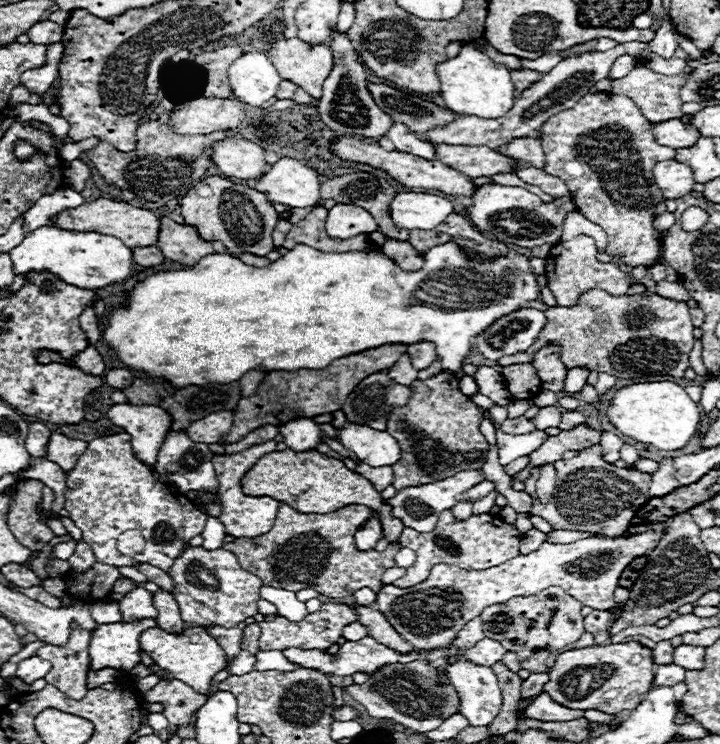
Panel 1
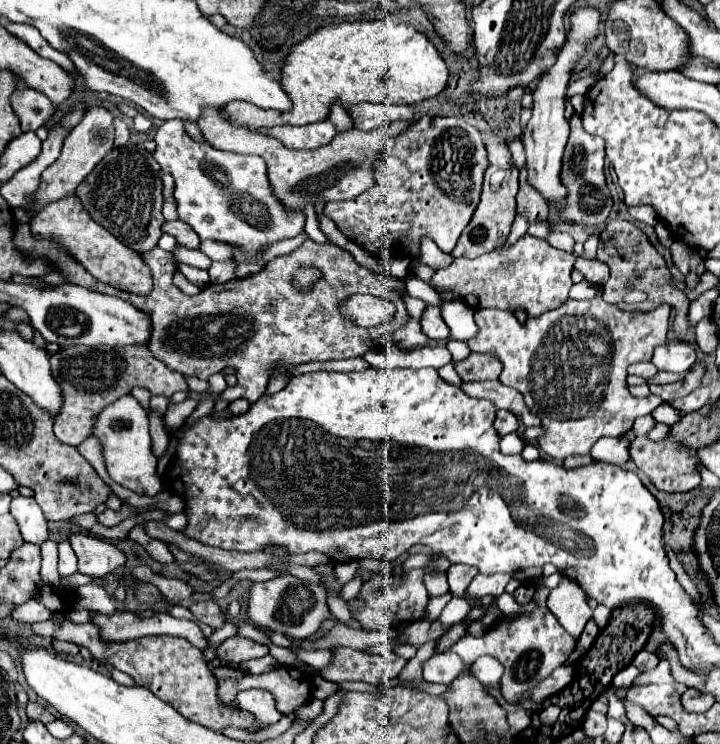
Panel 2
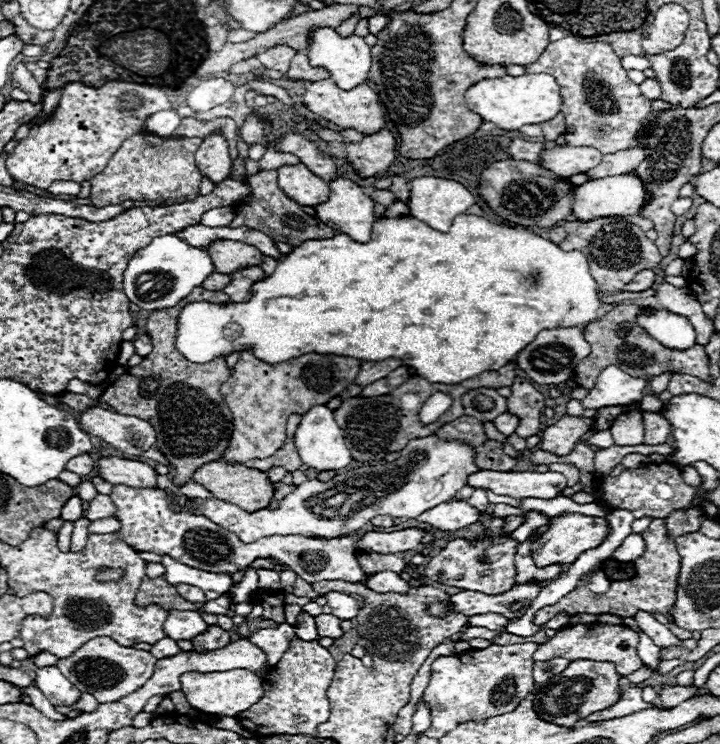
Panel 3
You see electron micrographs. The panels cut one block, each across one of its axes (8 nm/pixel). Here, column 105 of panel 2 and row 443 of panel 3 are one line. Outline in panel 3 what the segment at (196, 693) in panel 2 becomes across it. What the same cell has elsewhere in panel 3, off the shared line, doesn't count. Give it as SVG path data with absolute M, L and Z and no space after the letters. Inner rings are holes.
M642 412L644 416L644 444L664 444L670 436L670 424L660 414Z

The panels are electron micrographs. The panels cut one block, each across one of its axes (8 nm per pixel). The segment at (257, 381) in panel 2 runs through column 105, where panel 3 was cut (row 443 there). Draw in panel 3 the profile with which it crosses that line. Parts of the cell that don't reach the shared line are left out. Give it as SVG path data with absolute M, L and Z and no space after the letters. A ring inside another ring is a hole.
M292 414L288 418L288 424L286 424L286 440L282 444L280 450L276 450L270 458L264 458L264 460L250 460L246 462L246 466L250 468L256 468L256 470L262 470L262 472L268 472L270 466L284 466L286 470L294 472L302 466L302 460L294 448L294 430L298 428L300 424L300 416L298 414Z

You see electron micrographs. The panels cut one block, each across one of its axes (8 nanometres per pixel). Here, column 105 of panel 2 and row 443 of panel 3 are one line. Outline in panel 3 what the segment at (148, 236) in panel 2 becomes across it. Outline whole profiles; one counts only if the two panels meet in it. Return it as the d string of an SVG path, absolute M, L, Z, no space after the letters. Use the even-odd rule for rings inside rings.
M184 300L172 308L150 314L146 334L152 340L152 352L138 366L126 370L126 374L122 374L102 394L102 400L112 406L114 412L138 416L154 426L158 432L156 448L174 464L174 486L191 480L198 466L220 460L232 434L232 414L220 394L220 386L230 378L232 370L226 366L224 358L216 358L214 362L206 364L194 364L176 350L174 340L182 306ZM152 382L158 382L154 394Z

